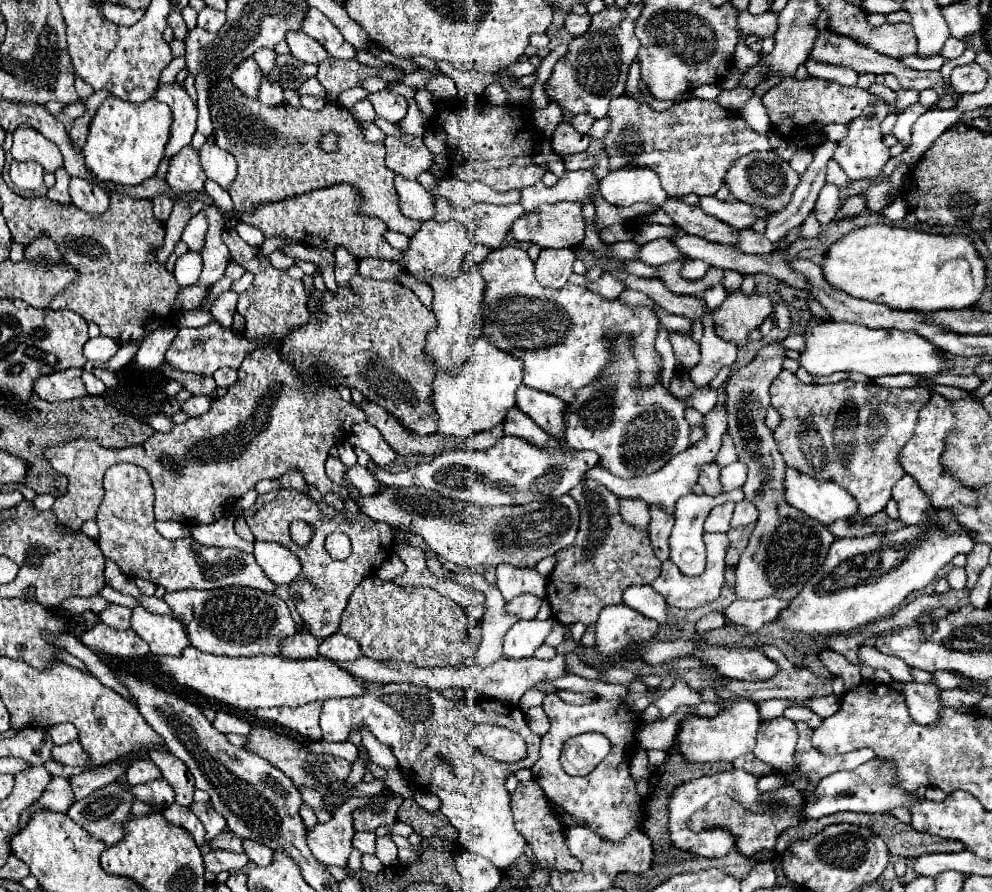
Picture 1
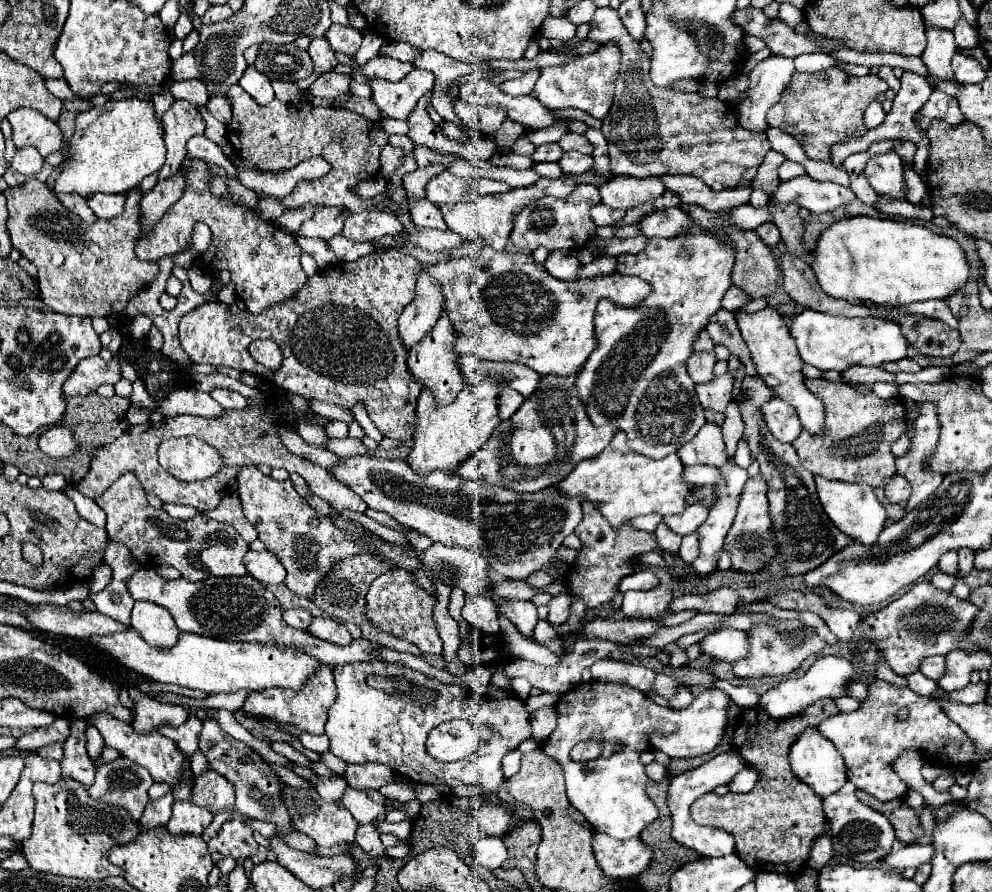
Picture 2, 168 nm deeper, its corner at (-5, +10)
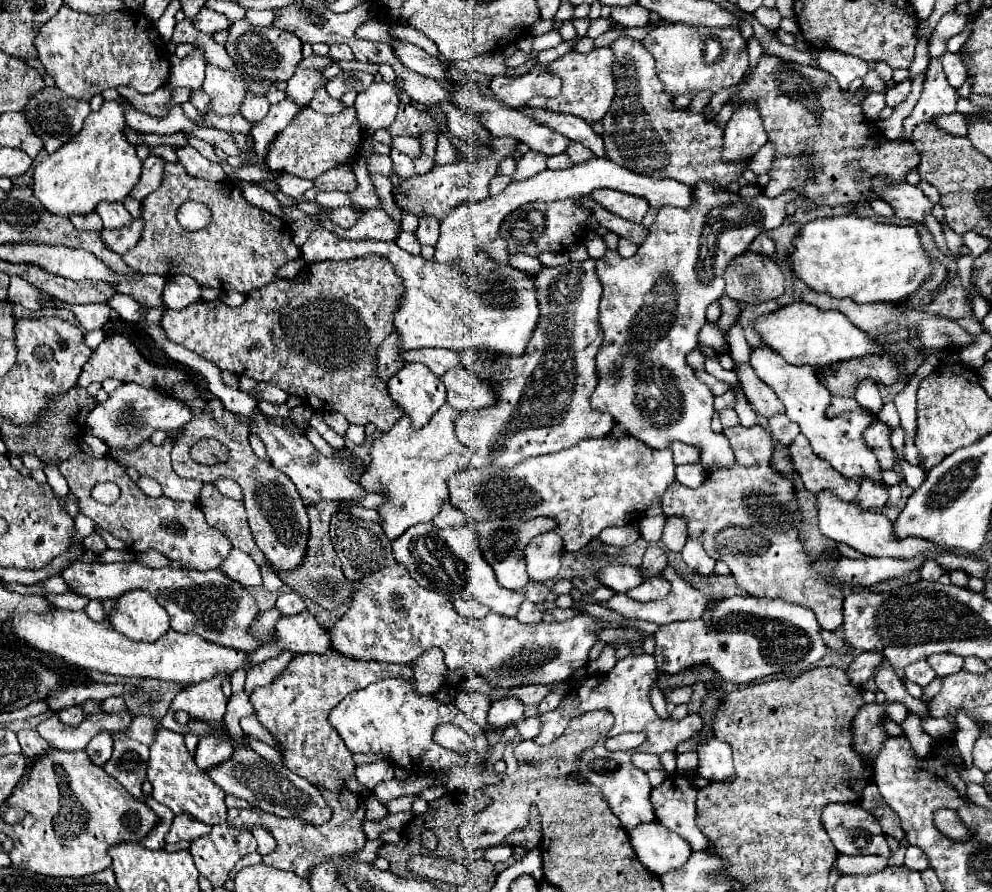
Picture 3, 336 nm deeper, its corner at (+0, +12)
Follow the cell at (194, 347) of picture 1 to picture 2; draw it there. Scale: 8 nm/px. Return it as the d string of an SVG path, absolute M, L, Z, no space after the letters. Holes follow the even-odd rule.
M382 248L354 262L336 262L326 270L316 272L306 280L304 288L296 292L296 298L290 298L288 302L278 302L276 306L270 306L260 314L240 310L236 304L202 304L180 318L178 338L182 350L190 356L194 364L228 366L240 372L270 378L280 390L304 396L308 400L316 398L328 404L338 404L346 410L352 410L358 402L362 402L368 418L384 436L394 440L412 440L416 426L416 400L422 392L422 386L408 372L408 354L398 340L398 318L406 304L414 300L418 272L420 264L416 258L406 256L396 248ZM256 338L272 338L278 342L284 360L276 372L270 372L262 364L256 364L254 358L248 354L248 346Z

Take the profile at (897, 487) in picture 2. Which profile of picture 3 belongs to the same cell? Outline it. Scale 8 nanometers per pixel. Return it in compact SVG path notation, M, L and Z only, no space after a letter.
M863 480L861 490L855 496L855 504L861 504L863 508L883 508L889 496L889 486L879 484L875 480Z

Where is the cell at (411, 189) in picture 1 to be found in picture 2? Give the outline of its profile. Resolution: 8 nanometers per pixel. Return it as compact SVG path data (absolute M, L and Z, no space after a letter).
M406 198L406 204L410 208L410 214L412 214L412 220L418 228L434 228L434 230L448 230L446 228L446 222L442 218L442 212L436 204L428 202L426 198L422 200L414 200L410 202Z

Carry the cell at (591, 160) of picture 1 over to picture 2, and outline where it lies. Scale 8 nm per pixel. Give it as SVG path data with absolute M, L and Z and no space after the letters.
M564 152L558 164L564 174L582 174L592 168L594 158L590 158L588 154L580 154L580 152Z

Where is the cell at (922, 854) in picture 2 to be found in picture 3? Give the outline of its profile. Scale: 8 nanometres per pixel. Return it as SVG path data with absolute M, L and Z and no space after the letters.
M841 854L837 858L837 868L841 874L875 874L879 870L883 870L889 864L887 856L877 856L877 854L869 854L869 856L845 856Z

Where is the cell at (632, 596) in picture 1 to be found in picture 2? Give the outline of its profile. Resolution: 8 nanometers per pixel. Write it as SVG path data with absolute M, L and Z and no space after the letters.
M638 570L634 574L628 574L620 582L620 592L628 592L628 590L652 590L656 584L658 584L658 578L656 578L654 572Z

